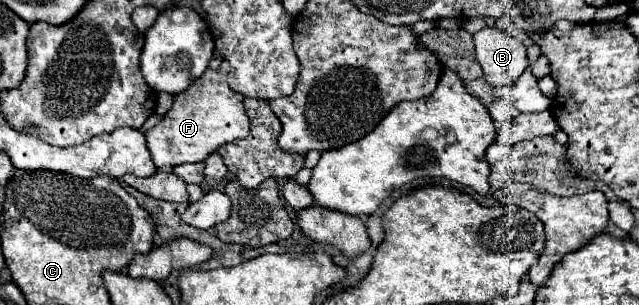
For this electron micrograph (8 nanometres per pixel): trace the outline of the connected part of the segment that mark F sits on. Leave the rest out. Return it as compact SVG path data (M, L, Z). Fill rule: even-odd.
M222 59L218 69L206 69L184 93L174 97L172 109L164 115L162 123L146 133L148 149L158 169L176 167L182 163L200 163L220 145L248 137L250 119L244 111L244 97L228 87L230 65Z

